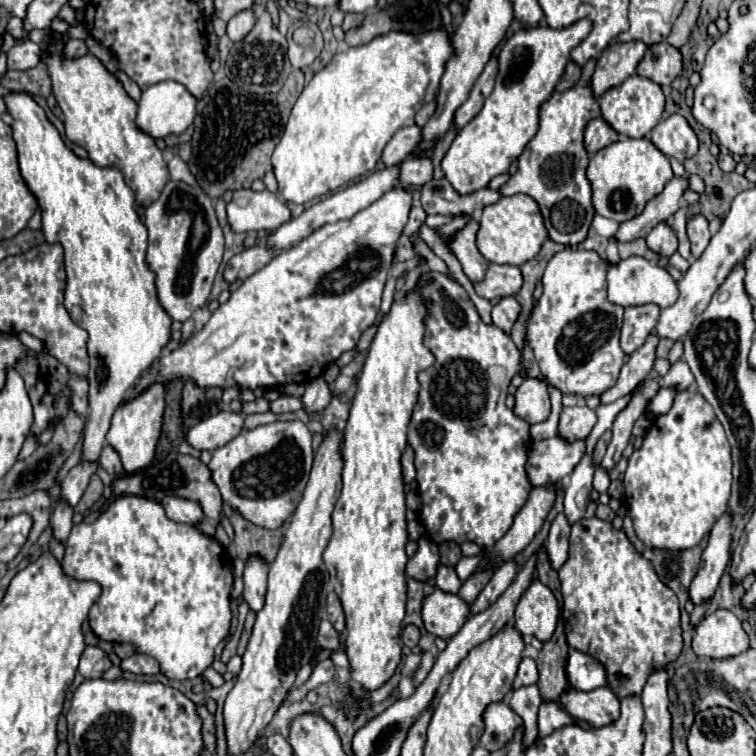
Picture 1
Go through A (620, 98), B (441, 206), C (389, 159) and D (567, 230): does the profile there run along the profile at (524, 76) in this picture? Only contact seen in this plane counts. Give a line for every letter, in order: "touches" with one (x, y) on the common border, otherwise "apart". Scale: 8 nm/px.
A: apart
B: touches (457, 190)
C: apart
D: touches (538, 126)

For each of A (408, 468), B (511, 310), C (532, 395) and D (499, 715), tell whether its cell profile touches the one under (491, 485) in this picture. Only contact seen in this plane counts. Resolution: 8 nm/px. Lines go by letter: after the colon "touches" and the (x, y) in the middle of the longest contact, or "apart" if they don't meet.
A: touches (413, 460)
B: touches (499, 328)
C: touches (520, 417)
D: apart

